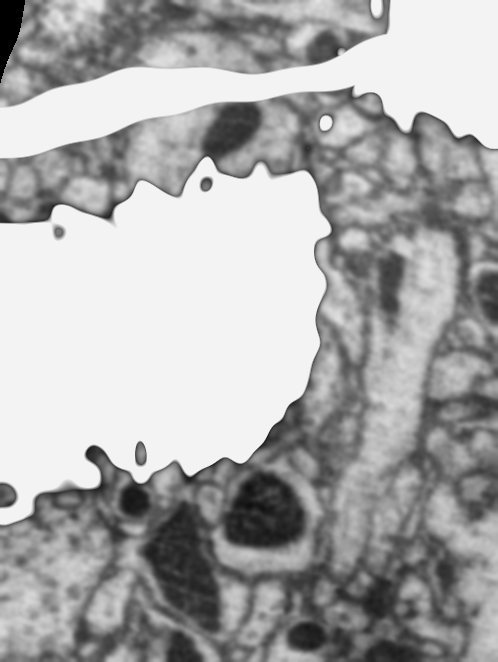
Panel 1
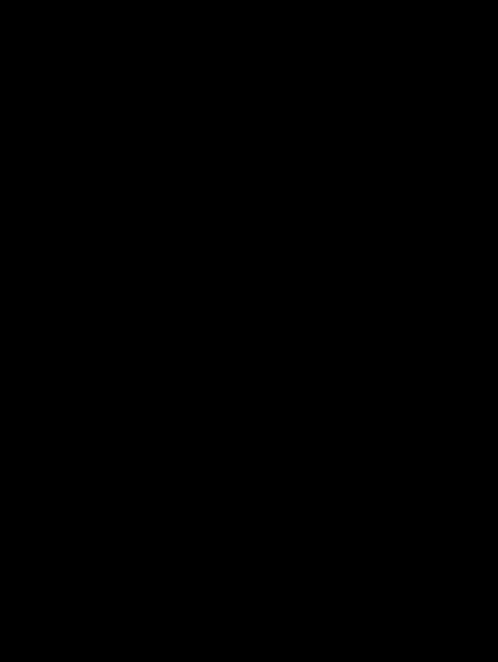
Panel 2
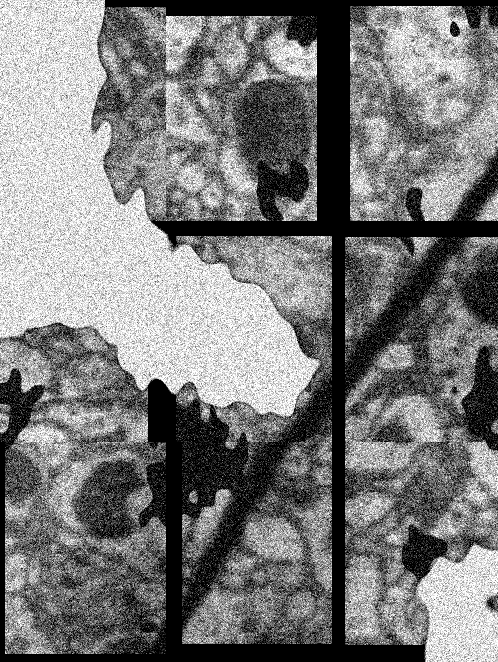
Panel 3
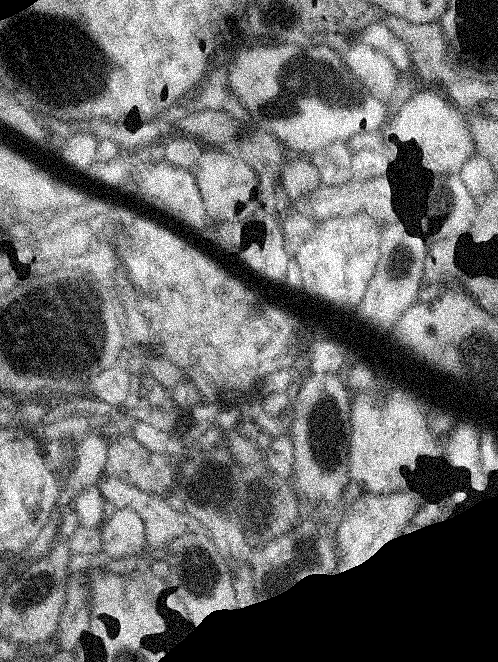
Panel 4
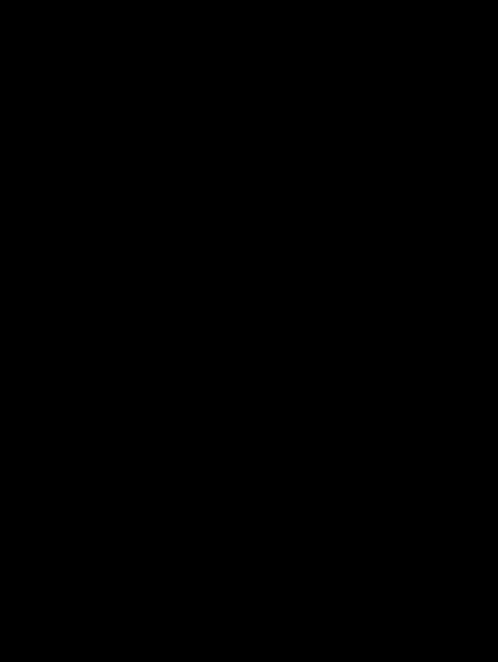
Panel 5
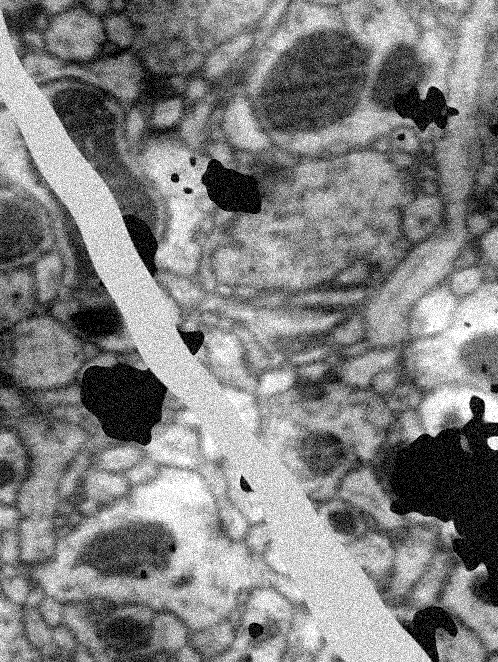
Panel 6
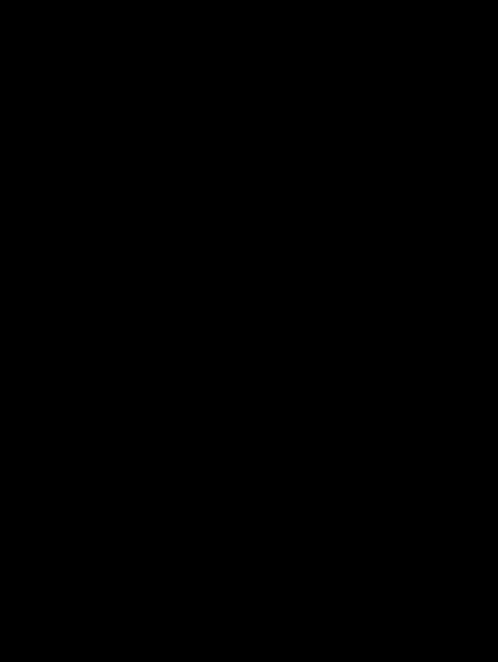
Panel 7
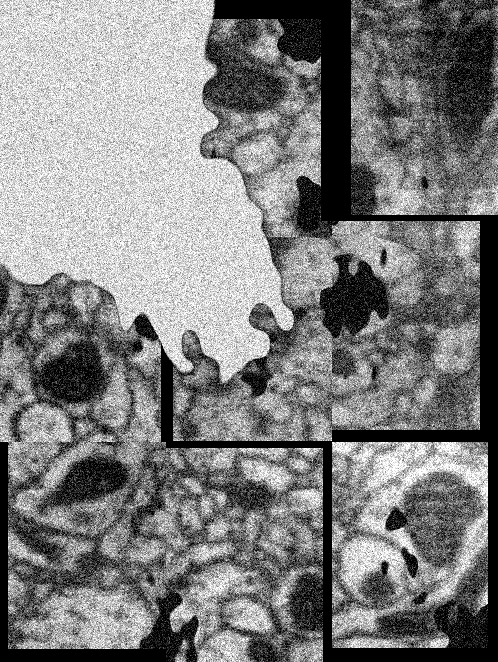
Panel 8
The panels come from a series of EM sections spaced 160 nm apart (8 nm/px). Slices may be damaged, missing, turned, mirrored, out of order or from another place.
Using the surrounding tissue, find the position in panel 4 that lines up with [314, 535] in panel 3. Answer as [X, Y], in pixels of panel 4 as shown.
[405, 119]

